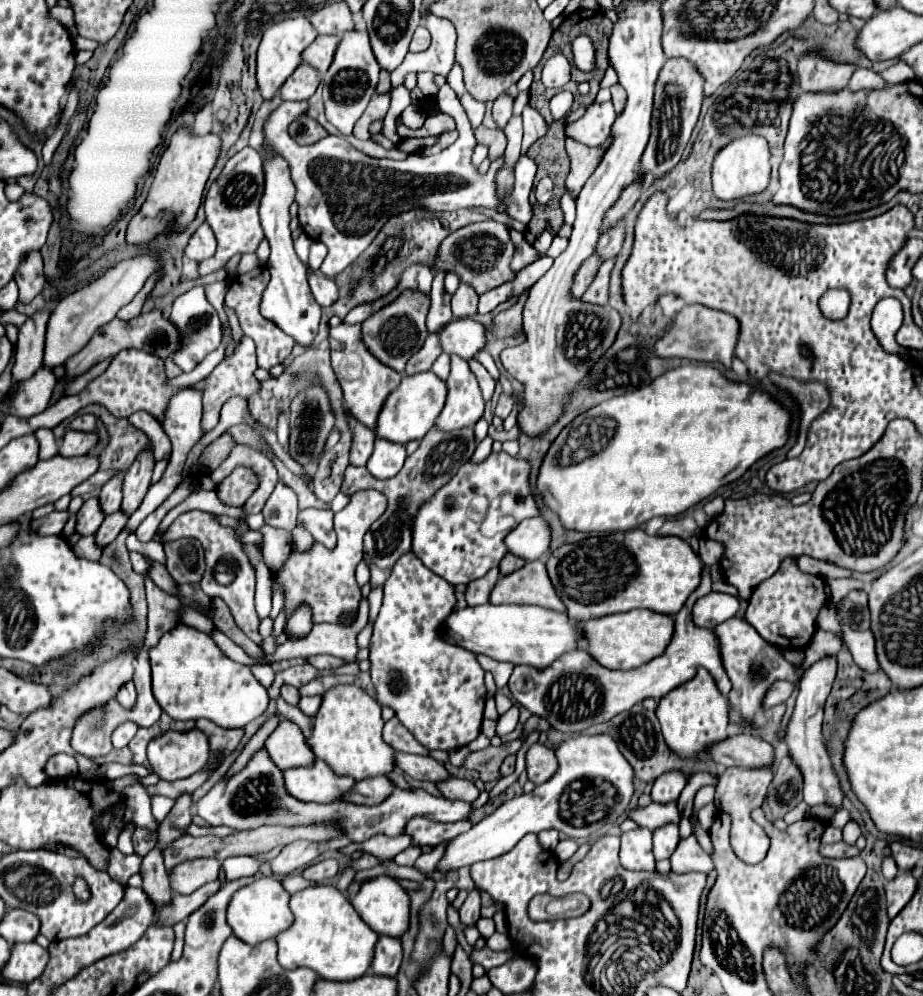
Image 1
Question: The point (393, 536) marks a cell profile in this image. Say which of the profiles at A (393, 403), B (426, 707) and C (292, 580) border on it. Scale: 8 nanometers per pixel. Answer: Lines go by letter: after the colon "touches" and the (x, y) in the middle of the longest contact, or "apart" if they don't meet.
A: touches (426, 432)
B: touches (394, 564)
C: touches (378, 518)

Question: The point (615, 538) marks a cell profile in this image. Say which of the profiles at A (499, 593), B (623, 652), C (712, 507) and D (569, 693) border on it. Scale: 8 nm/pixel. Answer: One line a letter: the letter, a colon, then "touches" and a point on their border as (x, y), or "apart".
A: touches (553, 587)
B: touches (629, 611)
C: apart
D: touches (692, 592)

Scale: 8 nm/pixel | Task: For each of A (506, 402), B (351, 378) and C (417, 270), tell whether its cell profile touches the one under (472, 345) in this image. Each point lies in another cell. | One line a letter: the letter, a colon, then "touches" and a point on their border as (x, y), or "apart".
A: apart
B: apart
C: apart

